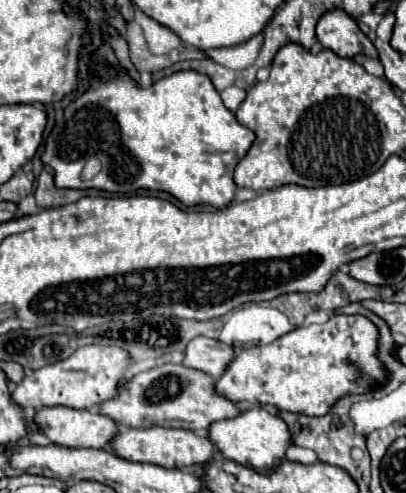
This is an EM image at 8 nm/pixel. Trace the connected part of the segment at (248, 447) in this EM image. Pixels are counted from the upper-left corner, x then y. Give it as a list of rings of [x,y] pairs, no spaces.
[[[251,407],[237,417],[213,423],[209,427],[209,441],[225,459],[231,459],[245,467],[253,467],[261,473],[271,473],[283,461],[285,449],[291,445],[291,435],[287,431],[287,425],[279,417],[271,415],[263,407]]]

